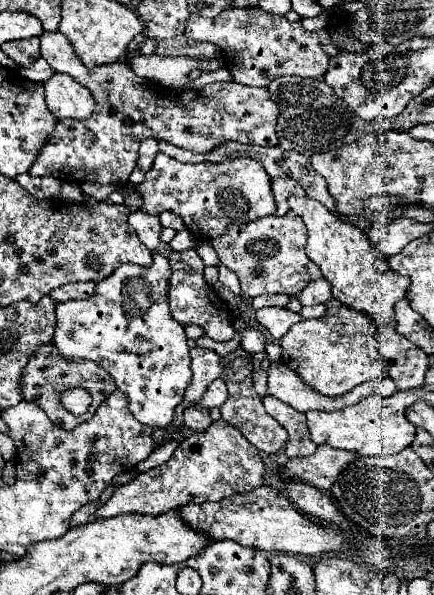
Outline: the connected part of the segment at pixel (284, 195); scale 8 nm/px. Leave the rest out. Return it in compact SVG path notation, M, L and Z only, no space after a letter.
M272 179L272 193L276 199L276 213L274 215L286 215L288 197L290 195L306 195L304 189L298 183L292 183L292 179Z

